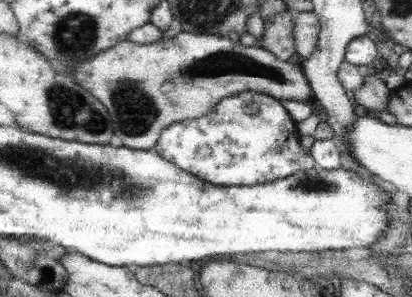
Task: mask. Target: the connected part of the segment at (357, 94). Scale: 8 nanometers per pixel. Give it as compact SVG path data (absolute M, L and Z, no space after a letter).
M376 75L365 76L365 83L351 92L356 106L361 106L367 111L381 112L387 110L387 103L391 100L392 90L386 85L386 81Z

